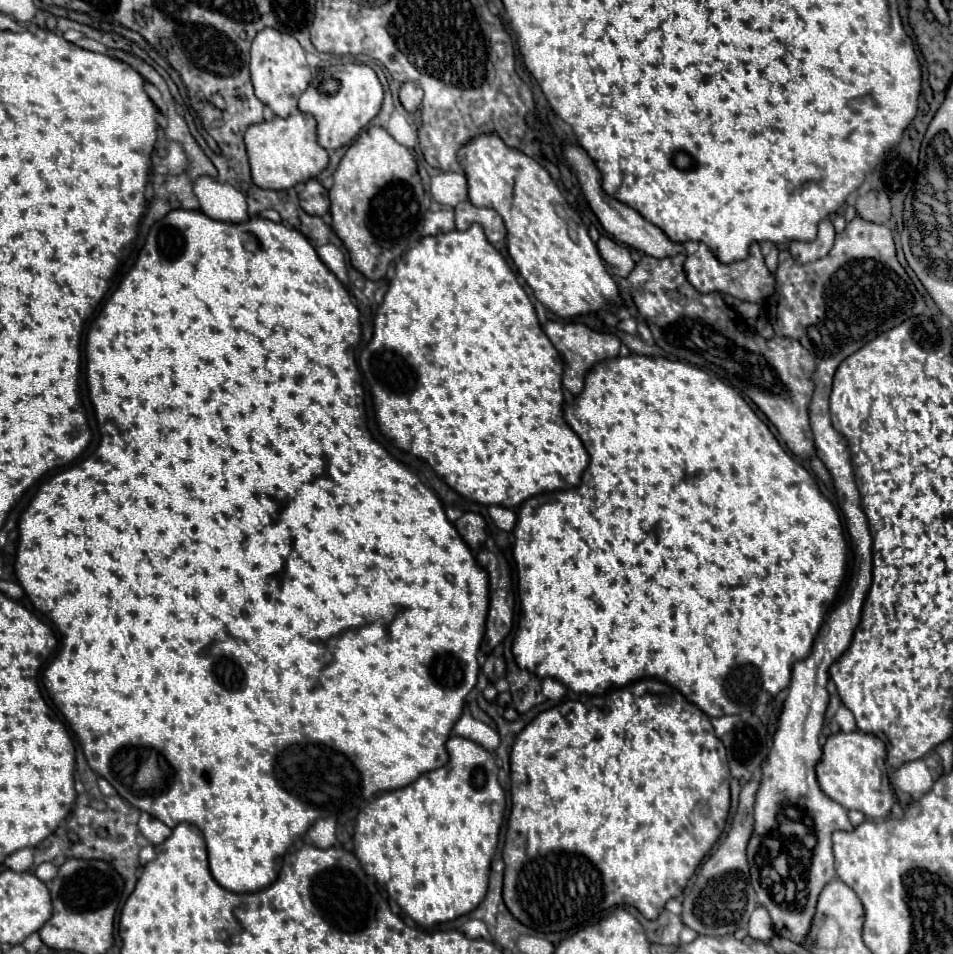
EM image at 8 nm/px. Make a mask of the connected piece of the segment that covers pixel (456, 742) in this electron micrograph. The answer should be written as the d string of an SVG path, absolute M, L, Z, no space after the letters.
M450 736L446 748L450 754L446 766L422 774L404 788L376 796L358 814L354 828L354 854L364 872L386 888L388 896L406 916L424 928L464 916L484 900L490 862L496 852L498 832L506 810L506 796L498 784L494 754L462 736Z

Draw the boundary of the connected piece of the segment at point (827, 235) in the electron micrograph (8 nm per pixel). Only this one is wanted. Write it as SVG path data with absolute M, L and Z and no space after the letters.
M826 218L818 224L818 238L814 242L792 242L790 244L790 254L794 262L816 262L818 258L824 258L834 244L834 226Z

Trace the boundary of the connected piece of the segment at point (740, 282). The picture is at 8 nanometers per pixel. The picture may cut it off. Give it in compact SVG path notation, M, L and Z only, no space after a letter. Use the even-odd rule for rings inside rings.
M700 244L698 250L686 258L684 272L688 274L688 282L692 282L692 286L696 290L700 290L702 294L722 292L722 294L730 294L730 296L734 296L738 300L762 302L764 298L768 298L774 292L774 276L768 272L768 268L764 264L760 244L750 246L750 254L748 254L746 260L738 260L738 262L732 262L732 264L718 262L714 258L714 254L704 244Z

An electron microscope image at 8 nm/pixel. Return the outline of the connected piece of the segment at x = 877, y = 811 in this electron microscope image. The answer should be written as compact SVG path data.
M838 732L826 740L822 760L816 766L822 792L844 806L846 810L860 810L870 820L882 820L890 814L896 796L890 790L886 768L886 744L866 732Z

